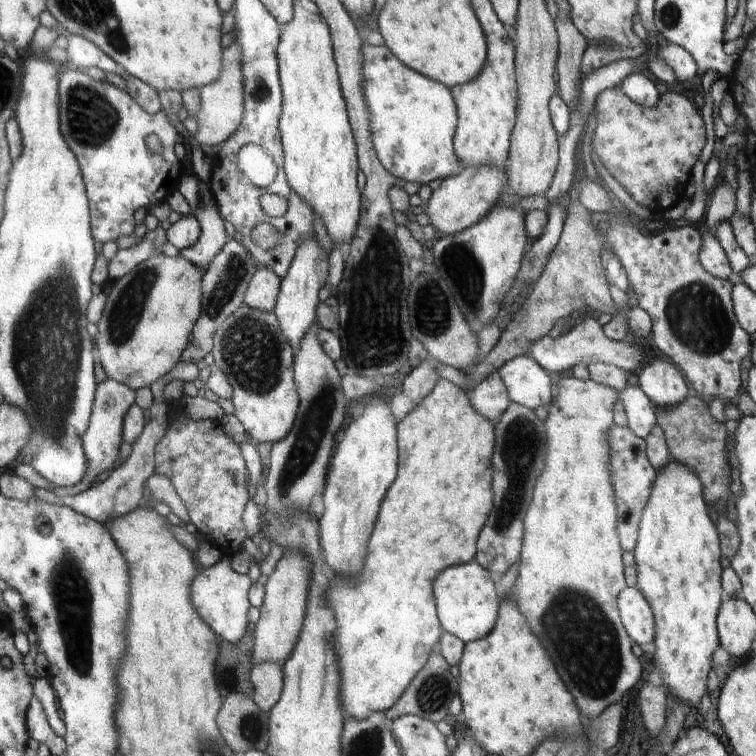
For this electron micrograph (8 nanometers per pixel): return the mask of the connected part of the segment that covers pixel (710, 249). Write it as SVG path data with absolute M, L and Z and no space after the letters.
M707 231L702 236L703 250L700 258L703 267L711 272L712 276L720 277L722 280L732 280L732 284L740 283L739 277L732 272L726 253L722 250L716 235Z

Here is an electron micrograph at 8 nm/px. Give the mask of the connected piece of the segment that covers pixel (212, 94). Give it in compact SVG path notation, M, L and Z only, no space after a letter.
M238 42L232 43L224 49L224 74L214 84L201 88L200 112L195 119L198 122L198 130L194 133L194 140L198 144L214 146L228 140L242 124L244 116L244 74L242 74L242 52Z

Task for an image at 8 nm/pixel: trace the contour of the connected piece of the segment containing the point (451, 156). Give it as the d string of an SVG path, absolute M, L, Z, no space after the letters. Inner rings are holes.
M363 45L363 60L372 137L384 168L404 182L418 184L452 176L460 158L454 148L458 105L451 89L408 68L387 45Z

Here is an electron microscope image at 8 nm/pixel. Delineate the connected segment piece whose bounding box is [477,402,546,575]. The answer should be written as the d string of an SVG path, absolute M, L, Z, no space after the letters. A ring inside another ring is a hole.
M511 402L496 420L494 454L492 455L492 492L494 502L479 535L478 564L494 574L504 574L520 558L522 520L532 500L534 484L544 470L546 456L546 429L544 420L534 410Z

